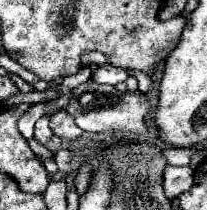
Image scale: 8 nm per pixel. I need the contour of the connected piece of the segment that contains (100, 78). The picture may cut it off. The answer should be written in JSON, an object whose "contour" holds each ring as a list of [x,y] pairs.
{"contour":[[[109,63],[105,65],[99,65],[97,71],[93,73],[93,81],[95,83],[109,83],[109,85],[117,85],[121,81],[125,81],[129,75],[125,69],[119,69],[119,67],[113,67]]]}

